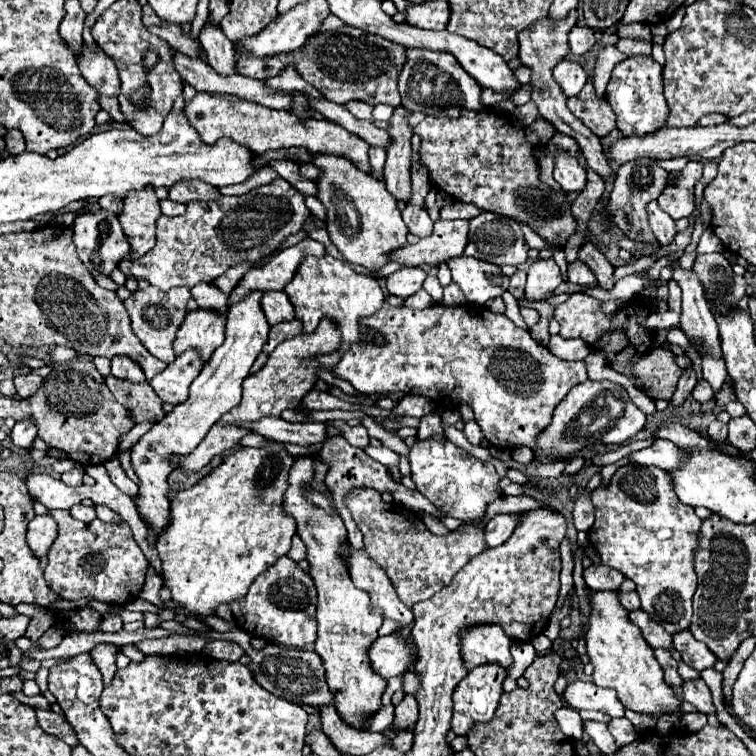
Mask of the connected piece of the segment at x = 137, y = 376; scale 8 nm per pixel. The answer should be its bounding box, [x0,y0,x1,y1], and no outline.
[111,356,145,382]

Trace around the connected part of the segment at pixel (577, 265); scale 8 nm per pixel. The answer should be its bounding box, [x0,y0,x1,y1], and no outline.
[567,260,597,286]

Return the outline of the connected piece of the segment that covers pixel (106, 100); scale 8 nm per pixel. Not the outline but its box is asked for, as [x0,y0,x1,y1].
[77,46,127,122]

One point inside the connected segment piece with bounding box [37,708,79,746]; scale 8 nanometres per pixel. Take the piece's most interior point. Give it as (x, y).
(52, 723)

